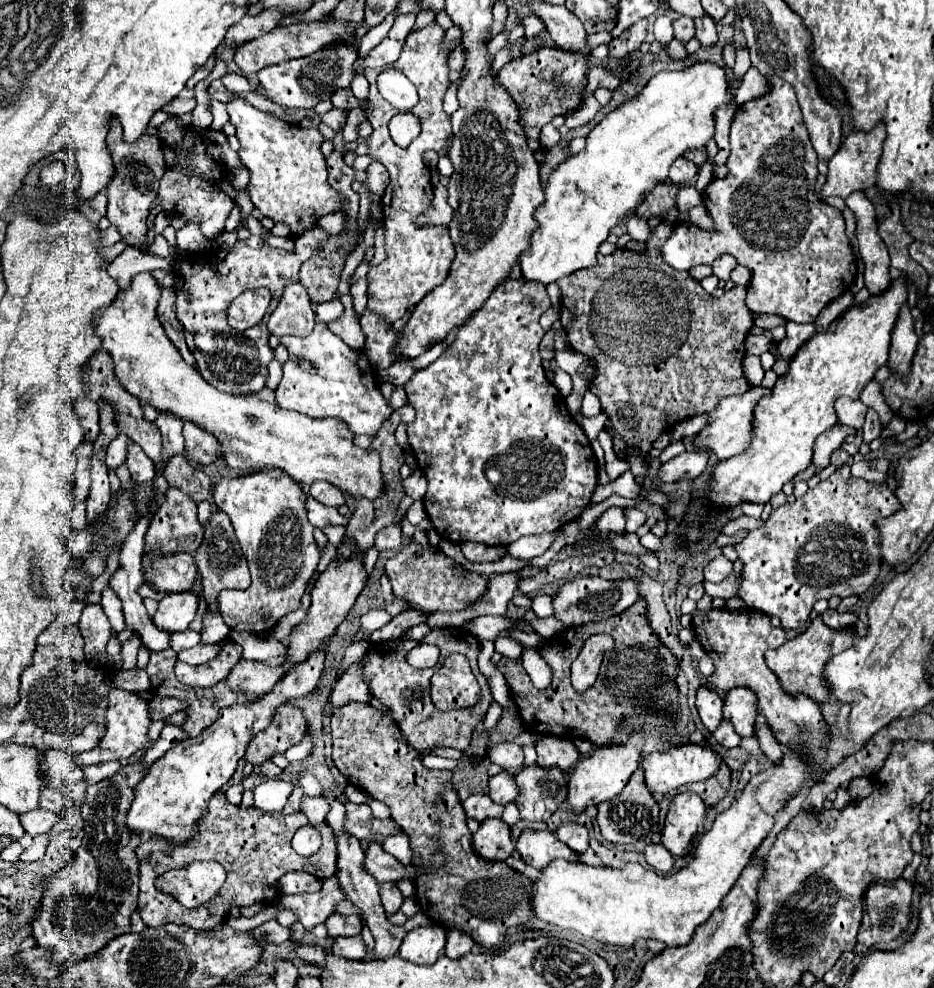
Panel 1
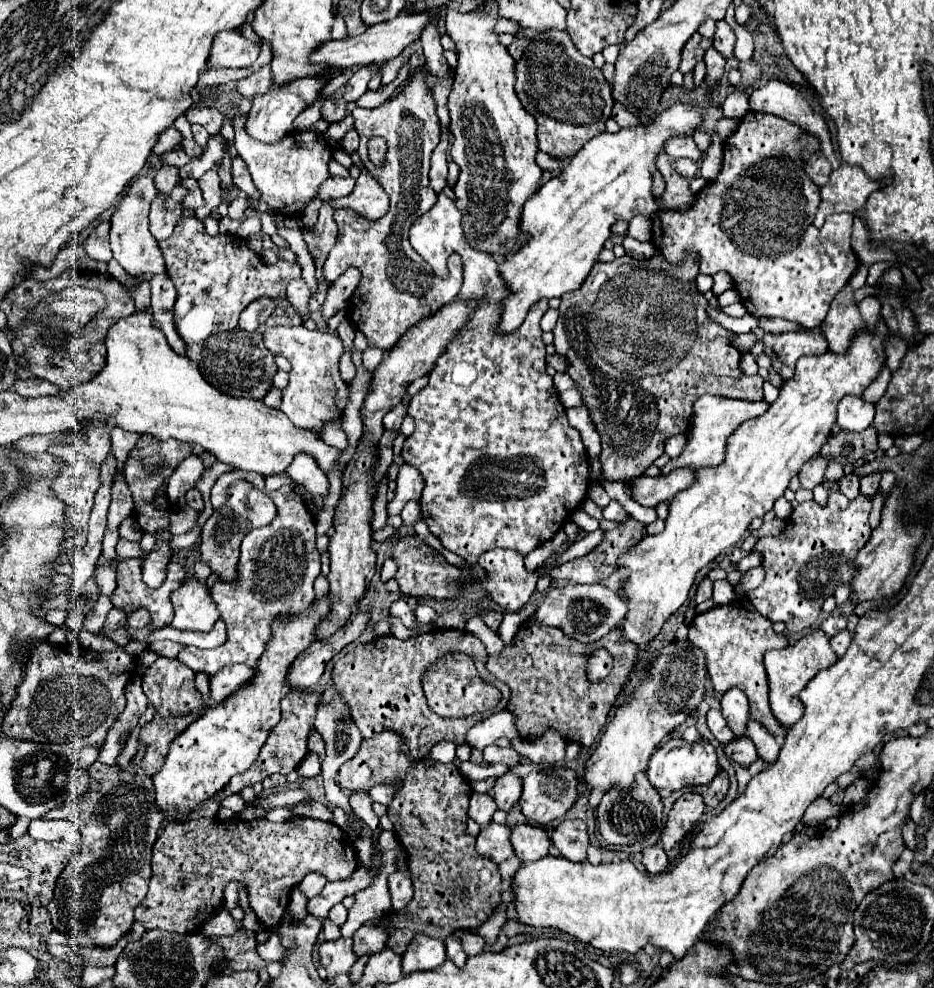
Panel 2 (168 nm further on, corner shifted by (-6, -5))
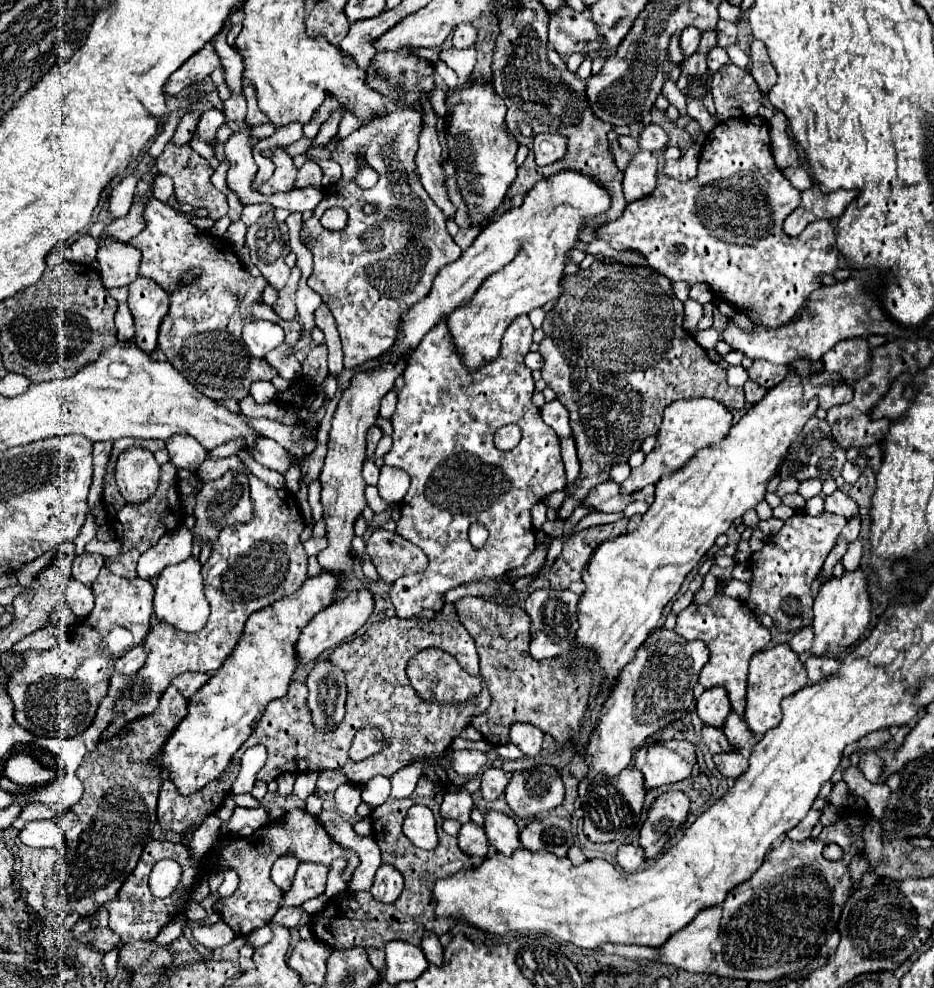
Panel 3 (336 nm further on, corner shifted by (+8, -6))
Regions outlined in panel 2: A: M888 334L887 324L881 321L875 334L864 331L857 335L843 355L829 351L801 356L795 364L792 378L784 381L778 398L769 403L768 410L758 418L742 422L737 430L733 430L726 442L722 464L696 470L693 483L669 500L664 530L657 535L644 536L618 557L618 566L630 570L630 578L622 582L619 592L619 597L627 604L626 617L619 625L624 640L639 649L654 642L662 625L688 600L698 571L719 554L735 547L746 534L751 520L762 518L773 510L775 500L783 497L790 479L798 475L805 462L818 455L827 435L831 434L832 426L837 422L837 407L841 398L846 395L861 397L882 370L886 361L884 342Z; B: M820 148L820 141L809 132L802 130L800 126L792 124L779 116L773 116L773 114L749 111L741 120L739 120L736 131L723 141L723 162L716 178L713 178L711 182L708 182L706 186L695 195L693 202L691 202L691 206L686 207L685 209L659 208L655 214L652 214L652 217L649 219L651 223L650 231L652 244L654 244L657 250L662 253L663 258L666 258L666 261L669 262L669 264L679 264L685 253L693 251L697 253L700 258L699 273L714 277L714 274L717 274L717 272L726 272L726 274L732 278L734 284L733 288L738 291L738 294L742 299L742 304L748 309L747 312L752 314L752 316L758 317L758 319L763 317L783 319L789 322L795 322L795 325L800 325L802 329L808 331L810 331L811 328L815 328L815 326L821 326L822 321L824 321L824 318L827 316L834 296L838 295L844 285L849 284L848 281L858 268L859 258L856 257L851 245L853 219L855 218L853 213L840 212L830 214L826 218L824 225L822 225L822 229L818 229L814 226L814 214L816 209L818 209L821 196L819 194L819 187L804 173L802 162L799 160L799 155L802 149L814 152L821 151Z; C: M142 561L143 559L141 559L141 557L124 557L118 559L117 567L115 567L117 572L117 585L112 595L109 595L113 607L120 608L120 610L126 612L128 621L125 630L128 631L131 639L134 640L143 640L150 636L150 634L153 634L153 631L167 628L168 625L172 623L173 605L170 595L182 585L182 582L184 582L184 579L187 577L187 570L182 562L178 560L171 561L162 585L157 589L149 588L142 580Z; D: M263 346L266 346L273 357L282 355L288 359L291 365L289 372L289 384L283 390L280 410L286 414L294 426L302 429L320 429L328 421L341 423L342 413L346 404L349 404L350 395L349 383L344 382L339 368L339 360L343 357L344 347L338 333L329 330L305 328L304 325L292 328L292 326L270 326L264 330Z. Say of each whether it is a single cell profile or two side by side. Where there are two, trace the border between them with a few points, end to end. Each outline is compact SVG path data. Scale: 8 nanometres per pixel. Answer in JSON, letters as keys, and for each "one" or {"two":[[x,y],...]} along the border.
{"A":"one","B":"one","C":{"two":[[128,616],[136,609],[143,607],[149,613],[149,626],[153,630]]},"D":"one"}

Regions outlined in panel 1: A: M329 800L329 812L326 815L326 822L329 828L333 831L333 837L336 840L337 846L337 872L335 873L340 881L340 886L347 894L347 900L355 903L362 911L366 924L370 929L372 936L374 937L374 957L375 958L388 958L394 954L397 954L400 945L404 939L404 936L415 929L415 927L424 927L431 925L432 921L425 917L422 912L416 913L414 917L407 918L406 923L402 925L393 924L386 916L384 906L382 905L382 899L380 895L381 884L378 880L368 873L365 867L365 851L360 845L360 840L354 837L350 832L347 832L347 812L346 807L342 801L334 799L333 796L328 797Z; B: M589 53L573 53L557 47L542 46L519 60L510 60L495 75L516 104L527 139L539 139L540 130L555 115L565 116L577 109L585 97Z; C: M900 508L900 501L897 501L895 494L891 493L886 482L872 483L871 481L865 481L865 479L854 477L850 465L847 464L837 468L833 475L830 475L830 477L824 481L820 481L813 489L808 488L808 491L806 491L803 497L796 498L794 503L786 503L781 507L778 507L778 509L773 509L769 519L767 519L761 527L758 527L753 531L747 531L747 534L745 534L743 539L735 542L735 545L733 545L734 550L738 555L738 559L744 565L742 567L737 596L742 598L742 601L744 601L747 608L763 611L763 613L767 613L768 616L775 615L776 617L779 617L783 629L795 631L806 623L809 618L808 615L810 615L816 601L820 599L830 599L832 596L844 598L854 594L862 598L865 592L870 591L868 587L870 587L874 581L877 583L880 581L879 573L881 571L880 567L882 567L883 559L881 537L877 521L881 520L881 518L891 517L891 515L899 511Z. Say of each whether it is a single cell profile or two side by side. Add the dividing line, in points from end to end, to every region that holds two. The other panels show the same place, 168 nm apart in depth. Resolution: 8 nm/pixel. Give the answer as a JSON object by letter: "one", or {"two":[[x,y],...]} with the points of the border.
{"A":"one","B":"one","C":"one"}

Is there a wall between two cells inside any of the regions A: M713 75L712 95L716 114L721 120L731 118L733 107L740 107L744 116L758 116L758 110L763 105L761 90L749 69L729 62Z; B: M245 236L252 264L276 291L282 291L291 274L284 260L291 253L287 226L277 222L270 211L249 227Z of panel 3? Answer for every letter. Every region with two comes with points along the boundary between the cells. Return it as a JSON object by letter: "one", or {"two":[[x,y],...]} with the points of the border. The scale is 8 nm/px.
{"A":"one","B":"one"}

